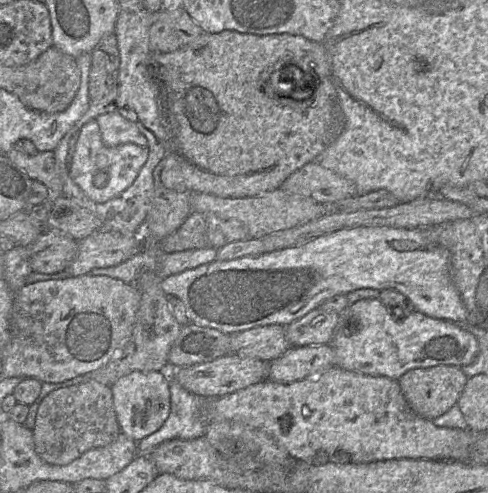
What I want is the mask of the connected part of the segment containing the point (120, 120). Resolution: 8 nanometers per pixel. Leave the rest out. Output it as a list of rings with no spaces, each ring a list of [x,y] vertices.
[[[111,112],[100,115],[96,122],[100,128],[102,140],[107,146],[134,143],[147,147],[147,140],[137,125],[118,113]]]

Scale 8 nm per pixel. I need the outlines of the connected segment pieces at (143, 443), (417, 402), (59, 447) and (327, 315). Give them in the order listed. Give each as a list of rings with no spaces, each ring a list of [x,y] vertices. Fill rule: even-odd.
[[[167,370],[170,375],[170,413],[164,424],[153,434],[143,438],[137,443],[137,450],[140,455],[148,455],[162,442],[172,439],[192,440],[203,437],[206,431],[207,401],[214,398],[205,398],[193,394],[184,389],[172,378],[174,370]]]
[[[447,365],[409,370],[397,380],[410,408],[428,420],[440,417],[455,406],[467,381],[468,377],[460,367]]]
[[[96,380],[50,392],[40,403],[33,429],[35,451],[48,464],[68,465],[86,451],[115,441],[121,430],[111,388]]]
[[[320,309],[310,311],[302,318],[285,326],[291,347],[328,345],[340,319],[340,313]]]

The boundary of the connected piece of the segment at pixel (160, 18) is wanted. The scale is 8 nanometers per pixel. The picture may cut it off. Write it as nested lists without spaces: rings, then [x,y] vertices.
[[[183,7],[152,14],[149,28],[151,52],[169,53],[198,38],[203,30]]]

